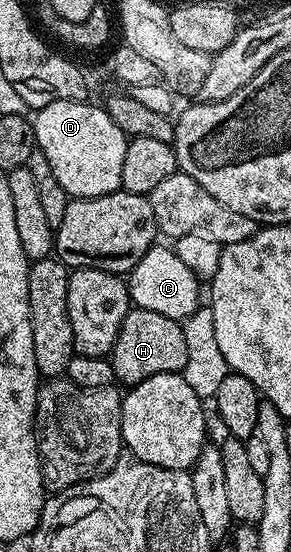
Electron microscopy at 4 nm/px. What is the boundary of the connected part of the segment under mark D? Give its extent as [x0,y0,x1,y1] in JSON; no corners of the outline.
[32,98,127,199]

